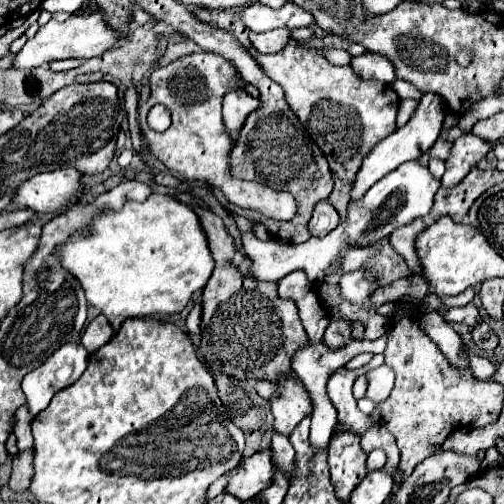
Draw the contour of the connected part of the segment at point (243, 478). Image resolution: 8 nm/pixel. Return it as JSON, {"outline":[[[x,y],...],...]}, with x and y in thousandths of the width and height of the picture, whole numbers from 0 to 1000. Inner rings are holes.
{"outline":[[[530,891],[482,911],[482,931],[454,954],[450,978],[486,994],[526,974],[538,958],[542,958],[542,923]]]}

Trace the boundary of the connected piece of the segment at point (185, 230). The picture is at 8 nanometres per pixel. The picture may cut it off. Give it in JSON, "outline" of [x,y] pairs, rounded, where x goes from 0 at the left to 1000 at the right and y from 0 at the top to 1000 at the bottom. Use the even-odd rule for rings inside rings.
{"outline":[[[304,383],[284,403],[248,403],[240,419],[216,419],[185,435],[169,466],[149,466],[117,490],[117,506],[125,530],[157,554],[173,597],[216,633],[224,657],[232,657],[248,633],[359,621],[379,585],[407,569],[427,530],[391,423],[363,399],[327,383]]]}

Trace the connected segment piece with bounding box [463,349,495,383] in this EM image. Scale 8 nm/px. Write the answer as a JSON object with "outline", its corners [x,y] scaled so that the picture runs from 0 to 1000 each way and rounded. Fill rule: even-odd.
{"outline":[[[919,692],[919,700],[931,708],[931,724],[935,724],[935,736],[938,736],[942,752],[970,756],[970,760],[982,756],[982,724],[970,712],[946,708],[946,704],[931,704],[927,692]]]}

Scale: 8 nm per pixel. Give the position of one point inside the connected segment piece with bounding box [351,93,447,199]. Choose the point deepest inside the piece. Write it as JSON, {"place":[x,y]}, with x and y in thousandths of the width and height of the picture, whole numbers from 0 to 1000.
{"place":[808,284]}

